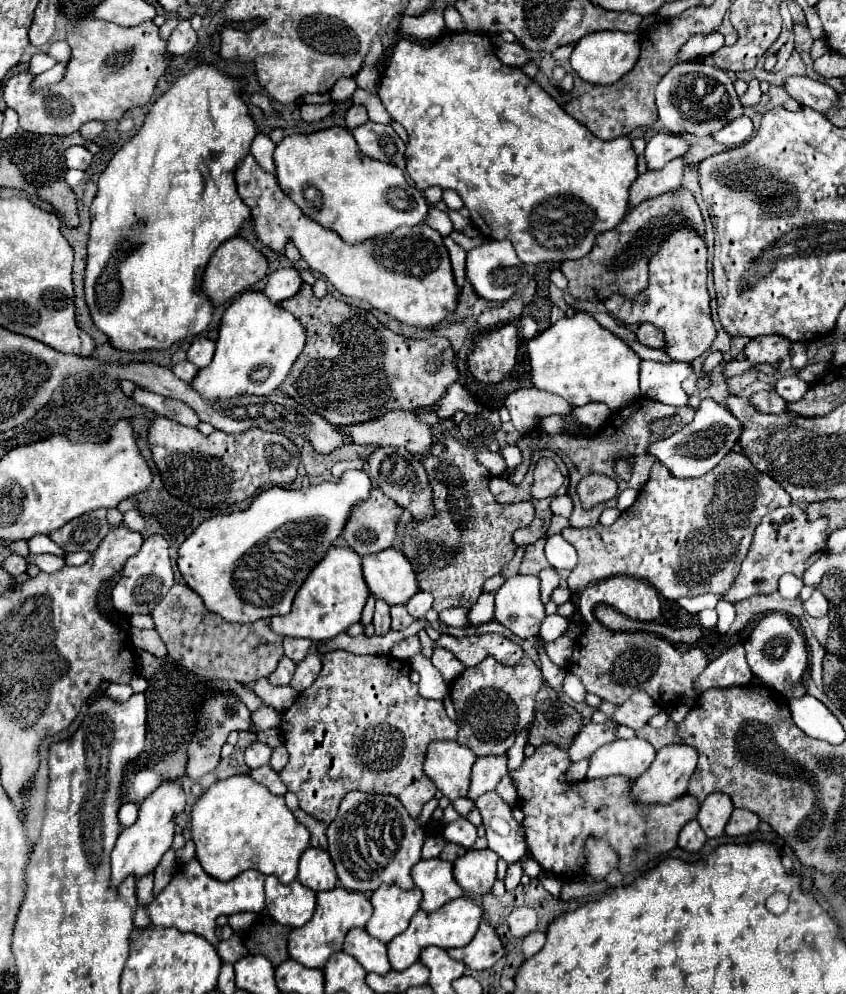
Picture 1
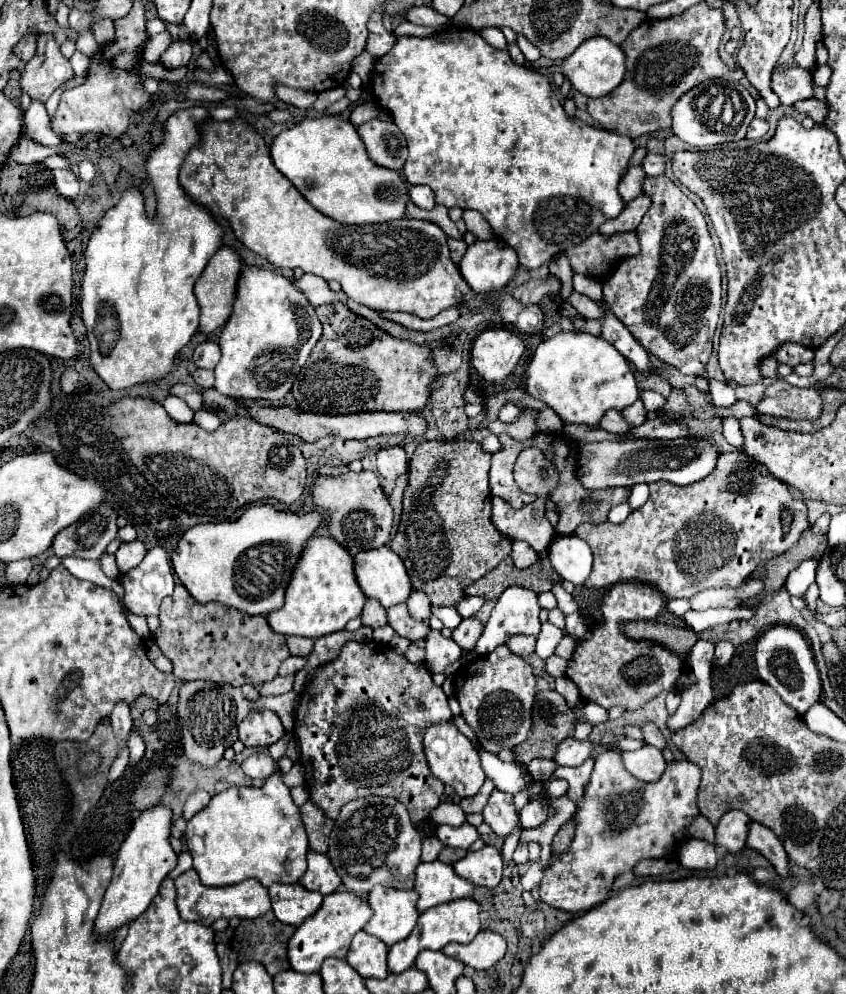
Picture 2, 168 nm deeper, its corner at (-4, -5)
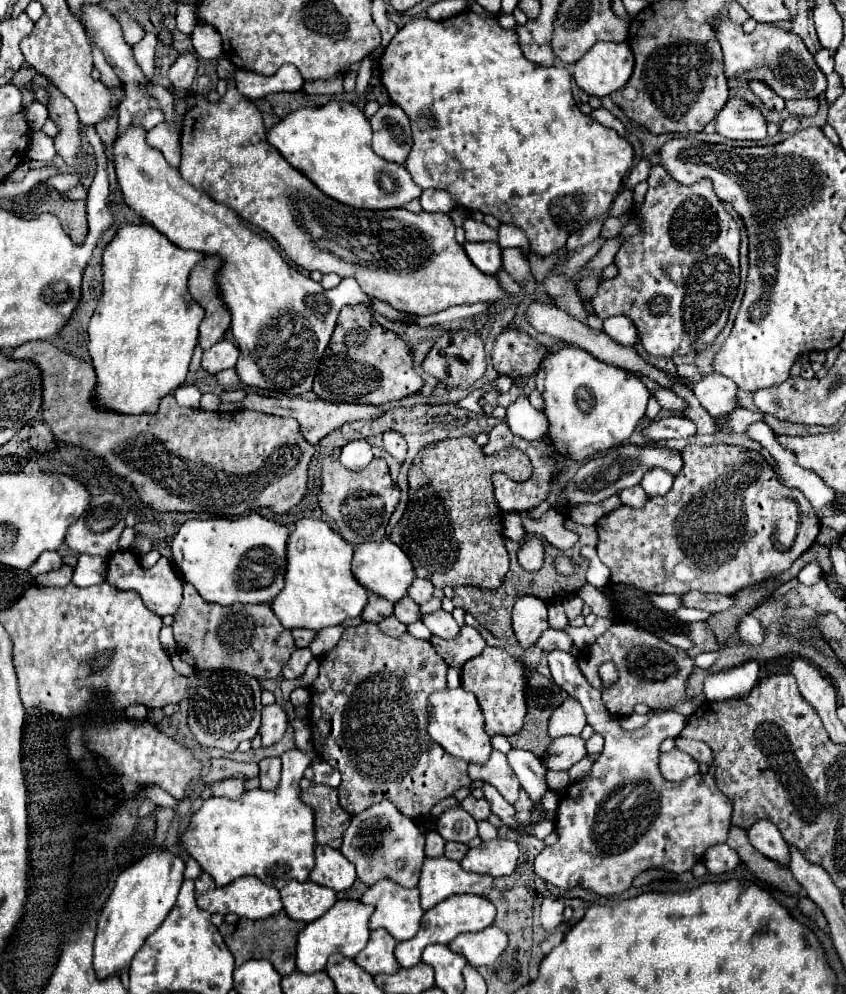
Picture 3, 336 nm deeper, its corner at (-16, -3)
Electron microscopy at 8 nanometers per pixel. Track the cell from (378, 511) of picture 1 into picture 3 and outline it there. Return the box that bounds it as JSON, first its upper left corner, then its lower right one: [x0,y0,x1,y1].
[318,457,400,547]

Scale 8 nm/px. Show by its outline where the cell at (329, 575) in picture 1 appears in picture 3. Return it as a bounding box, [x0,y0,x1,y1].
[272,519,368,629]

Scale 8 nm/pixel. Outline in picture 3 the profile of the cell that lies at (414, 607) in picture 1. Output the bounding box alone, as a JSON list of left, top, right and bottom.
[408,579,434,605]

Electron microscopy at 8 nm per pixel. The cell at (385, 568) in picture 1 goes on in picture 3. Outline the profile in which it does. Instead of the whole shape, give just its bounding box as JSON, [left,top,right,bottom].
[352,539,416,603]

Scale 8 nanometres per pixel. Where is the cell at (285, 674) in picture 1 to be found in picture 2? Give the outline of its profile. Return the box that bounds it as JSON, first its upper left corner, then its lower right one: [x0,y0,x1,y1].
[278,657,306,677]

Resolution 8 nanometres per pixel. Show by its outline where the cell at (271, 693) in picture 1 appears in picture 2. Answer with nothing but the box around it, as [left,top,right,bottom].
[260,675,294,697]

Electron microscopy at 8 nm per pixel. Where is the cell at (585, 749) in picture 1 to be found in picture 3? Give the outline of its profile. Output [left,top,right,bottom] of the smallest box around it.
[542,737,586,771]

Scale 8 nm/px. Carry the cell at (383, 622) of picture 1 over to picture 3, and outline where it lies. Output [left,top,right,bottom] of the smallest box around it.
[360,593,394,623]

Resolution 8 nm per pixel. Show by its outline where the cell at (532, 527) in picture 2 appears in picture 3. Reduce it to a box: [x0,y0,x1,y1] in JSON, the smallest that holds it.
[516,507,578,549]

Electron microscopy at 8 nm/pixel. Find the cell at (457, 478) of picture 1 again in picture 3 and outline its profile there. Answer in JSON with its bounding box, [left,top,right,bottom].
[392,437,508,589]

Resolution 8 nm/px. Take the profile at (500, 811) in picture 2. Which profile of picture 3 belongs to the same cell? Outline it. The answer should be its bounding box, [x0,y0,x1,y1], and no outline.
[468,750,520,805]

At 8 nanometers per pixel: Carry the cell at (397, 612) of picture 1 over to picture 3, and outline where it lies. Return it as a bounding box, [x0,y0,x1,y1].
[394,597,422,625]

